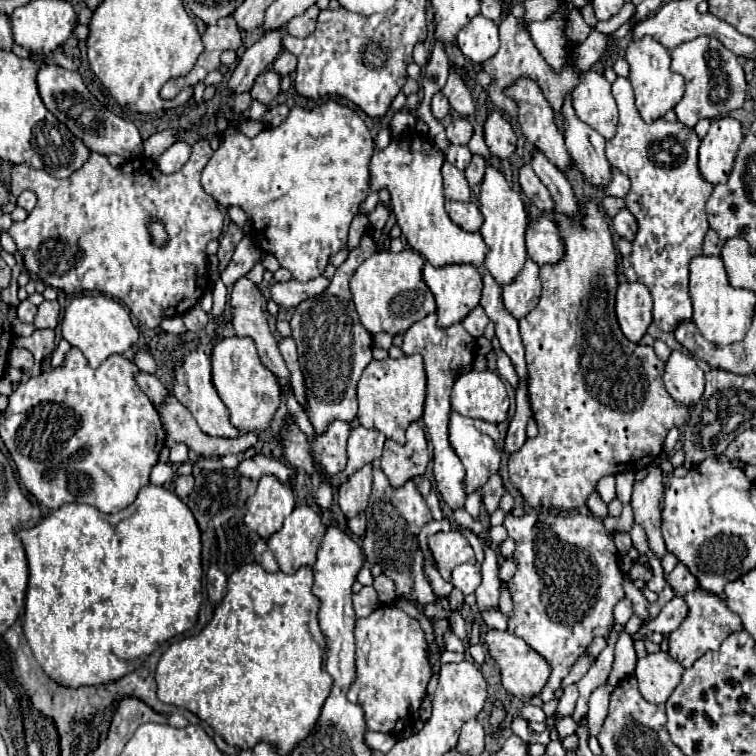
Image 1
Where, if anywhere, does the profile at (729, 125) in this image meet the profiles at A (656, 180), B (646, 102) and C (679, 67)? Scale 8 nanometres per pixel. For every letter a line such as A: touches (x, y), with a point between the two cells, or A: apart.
A: touches (698, 167)
B: apart
C: touches (719, 116)

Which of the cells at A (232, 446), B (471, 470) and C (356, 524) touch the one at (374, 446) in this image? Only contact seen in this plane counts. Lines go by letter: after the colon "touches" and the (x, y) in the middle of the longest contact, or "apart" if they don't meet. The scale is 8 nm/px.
A: apart
B: apart
C: apart

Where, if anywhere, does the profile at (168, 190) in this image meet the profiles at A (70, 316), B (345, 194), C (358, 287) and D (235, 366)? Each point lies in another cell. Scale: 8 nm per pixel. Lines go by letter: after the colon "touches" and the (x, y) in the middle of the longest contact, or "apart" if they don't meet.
A: touches (112, 298)
B: touches (202, 185)
C: apart
D: apart

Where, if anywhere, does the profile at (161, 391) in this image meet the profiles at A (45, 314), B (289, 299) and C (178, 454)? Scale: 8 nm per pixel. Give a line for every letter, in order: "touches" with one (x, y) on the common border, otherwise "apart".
A: apart
B: apart
C: apart

